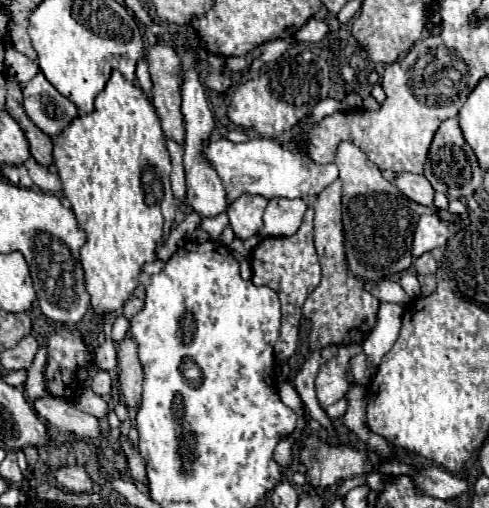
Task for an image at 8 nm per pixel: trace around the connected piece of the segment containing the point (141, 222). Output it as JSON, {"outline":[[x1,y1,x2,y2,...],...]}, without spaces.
{"outline":[[119,71,111,73,105,89,95,99,95,109,85,115,77,115,55,139,53,161,63,181,63,193,71,201,71,209,79,221,79,227,87,233,87,243,81,247,81,265,85,271,85,285,91,295,91,307,99,313,113,313,123,307,135,289,135,277,143,263,155,261,157,243,163,237,163,207,173,203,171,191,171,157,167,153,167,141,161,131,159,117,147,93,129,83]]}

